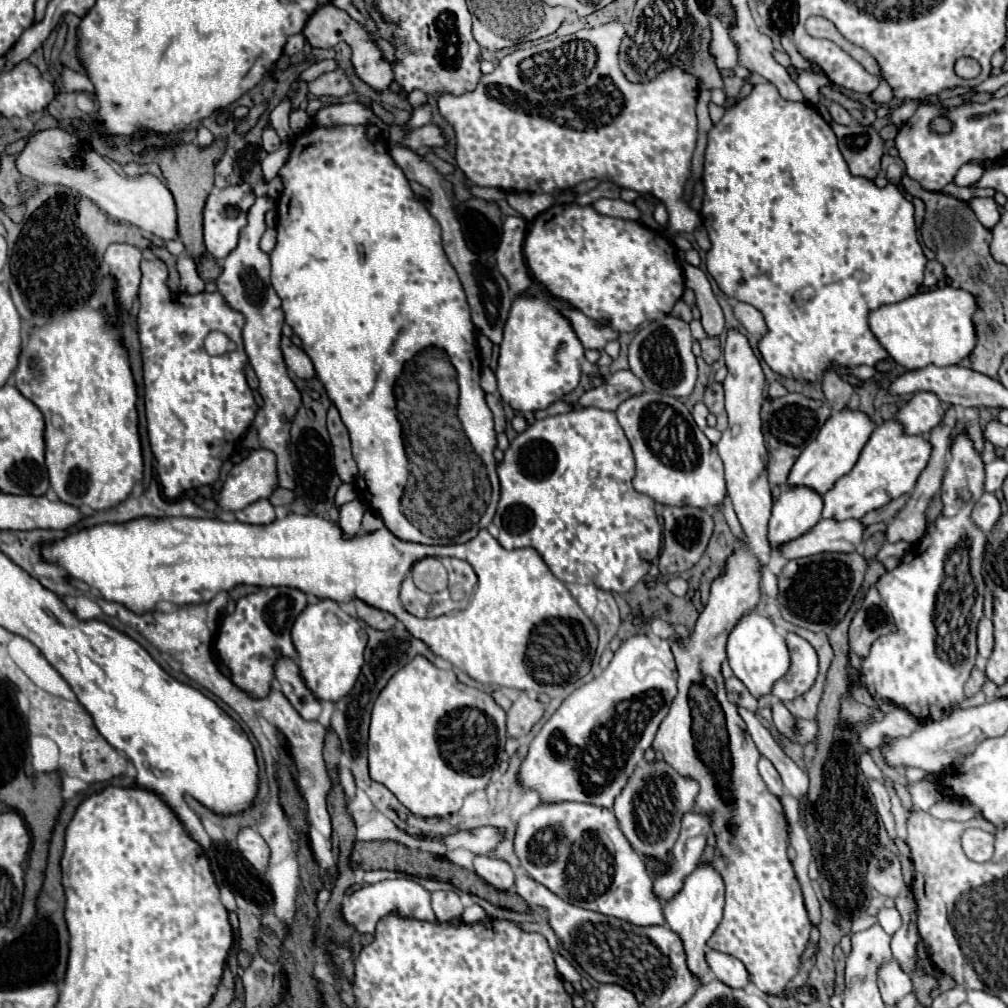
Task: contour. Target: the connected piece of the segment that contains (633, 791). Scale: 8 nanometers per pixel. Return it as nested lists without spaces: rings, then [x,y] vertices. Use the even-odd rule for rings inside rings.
[[[651,761],[635,769],[629,783],[615,799],[615,817],[635,851],[651,857],[669,859],[669,851],[679,837],[681,817],[691,811],[699,785],[677,775],[665,761]]]

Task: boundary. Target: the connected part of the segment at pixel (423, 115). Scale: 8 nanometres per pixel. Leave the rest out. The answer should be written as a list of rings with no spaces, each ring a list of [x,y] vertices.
[[[425,105],[425,107],[419,107],[419,109],[413,109],[413,115],[411,115],[411,121],[409,121],[409,129],[415,129],[415,127],[423,127],[431,123],[431,107]]]

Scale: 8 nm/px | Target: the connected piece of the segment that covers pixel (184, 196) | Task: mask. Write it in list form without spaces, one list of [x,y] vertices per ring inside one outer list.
[[[217,137],[211,147],[201,149],[197,145],[177,145],[173,149],[173,155],[169,157],[169,151],[161,151],[159,153],[159,167],[155,165],[137,165],[137,163],[129,163],[125,165],[125,173],[127,175],[139,175],[139,173],[153,173],[157,177],[163,177],[167,181],[167,187],[171,189],[171,195],[175,197],[175,205],[177,205],[177,233],[179,239],[185,245],[187,257],[191,257],[193,261],[199,261],[201,255],[205,253],[205,245],[203,245],[203,207],[205,207],[205,199],[213,189],[213,169],[215,163],[219,161],[219,157],[223,155],[225,149],[225,139]]]

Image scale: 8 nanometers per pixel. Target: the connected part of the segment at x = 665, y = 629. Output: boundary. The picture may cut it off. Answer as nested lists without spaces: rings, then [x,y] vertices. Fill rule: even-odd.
[[[653,619],[651,623],[651,631],[655,635],[659,635],[661,639],[669,639],[669,641],[679,641],[677,633],[673,631],[673,627],[667,623],[667,621],[661,621],[661,619]]]

